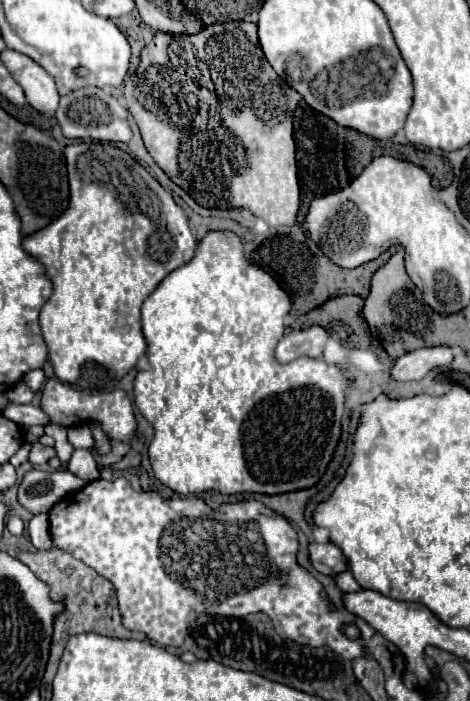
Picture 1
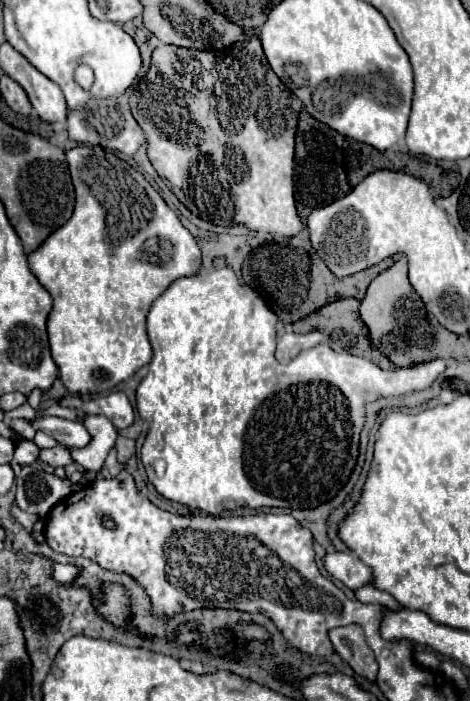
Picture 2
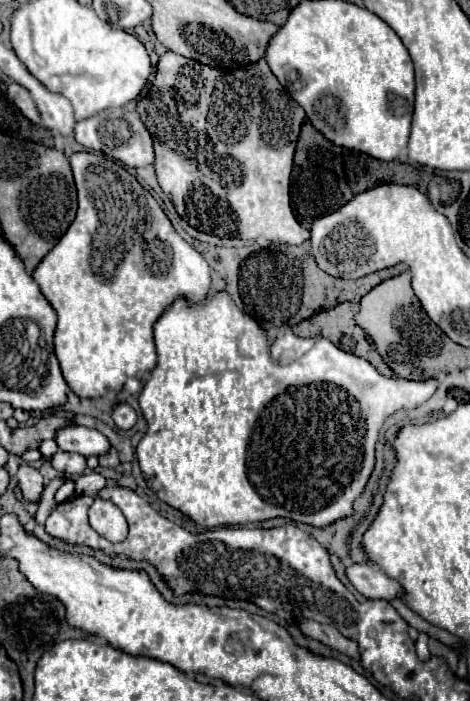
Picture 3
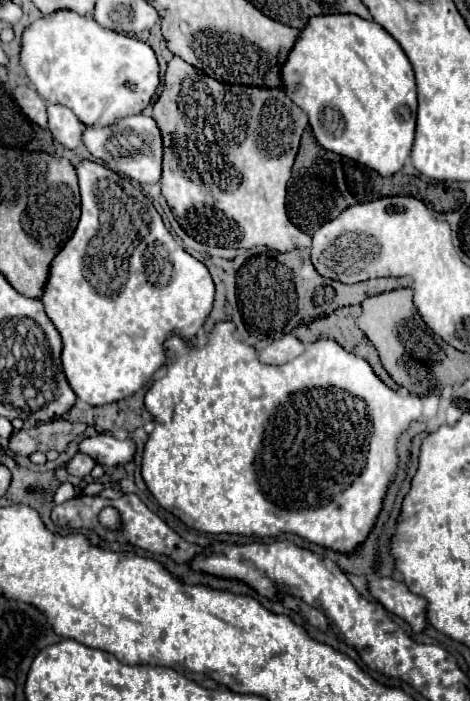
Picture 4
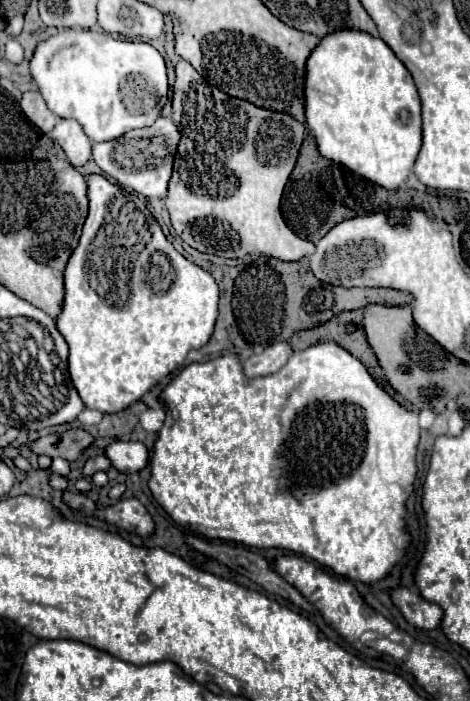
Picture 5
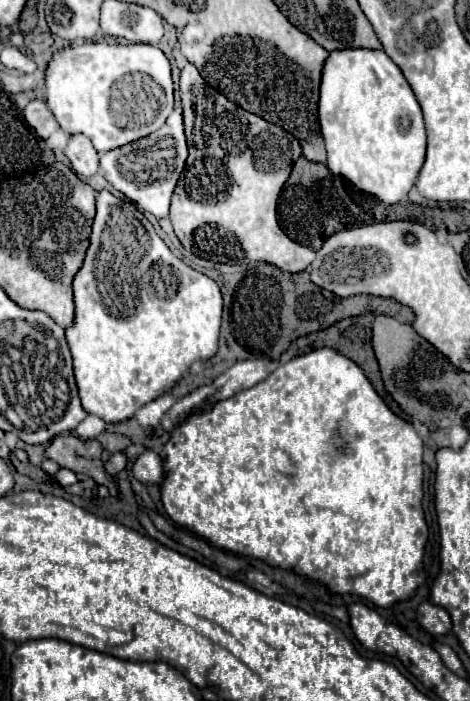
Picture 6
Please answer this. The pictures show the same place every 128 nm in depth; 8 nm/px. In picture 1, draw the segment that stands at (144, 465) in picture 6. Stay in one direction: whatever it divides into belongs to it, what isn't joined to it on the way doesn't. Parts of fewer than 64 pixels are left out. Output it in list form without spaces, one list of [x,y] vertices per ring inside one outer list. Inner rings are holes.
[[[8,402],[6,408],[2,410],[2,416],[20,424],[22,428],[40,424],[46,426],[48,424],[48,416],[44,416],[44,412],[32,404],[16,404],[16,402]],[[88,426],[68,428],[68,440],[74,448],[92,448],[94,446],[94,436]]]

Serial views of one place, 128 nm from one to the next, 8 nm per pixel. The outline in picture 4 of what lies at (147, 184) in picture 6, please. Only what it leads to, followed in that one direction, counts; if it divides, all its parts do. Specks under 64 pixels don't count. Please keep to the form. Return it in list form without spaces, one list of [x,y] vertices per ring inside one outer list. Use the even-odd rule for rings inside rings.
[[[150,110],[120,118],[120,122],[104,128],[84,128],[82,142],[94,158],[106,162],[106,166],[118,172],[120,176],[130,176],[140,184],[152,184],[160,180],[162,136],[156,128],[156,122],[150,116]]]

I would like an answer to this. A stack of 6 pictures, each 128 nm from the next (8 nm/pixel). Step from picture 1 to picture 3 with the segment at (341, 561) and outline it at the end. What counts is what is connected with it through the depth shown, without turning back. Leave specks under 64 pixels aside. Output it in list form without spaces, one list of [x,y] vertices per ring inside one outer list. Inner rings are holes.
[[[356,562],[352,566],[346,566],[346,576],[352,582],[352,586],[366,598],[392,600],[402,594],[400,584],[388,578],[380,568],[376,568],[370,562]]]

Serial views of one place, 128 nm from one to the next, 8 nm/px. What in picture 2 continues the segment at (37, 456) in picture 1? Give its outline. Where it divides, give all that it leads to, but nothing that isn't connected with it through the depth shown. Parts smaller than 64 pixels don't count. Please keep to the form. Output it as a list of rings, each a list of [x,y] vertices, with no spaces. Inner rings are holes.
[[[54,446],[54,448],[46,448],[46,450],[40,450],[40,460],[50,464],[52,468],[56,466],[66,466],[72,462],[70,458],[70,452],[64,448],[64,446]]]

